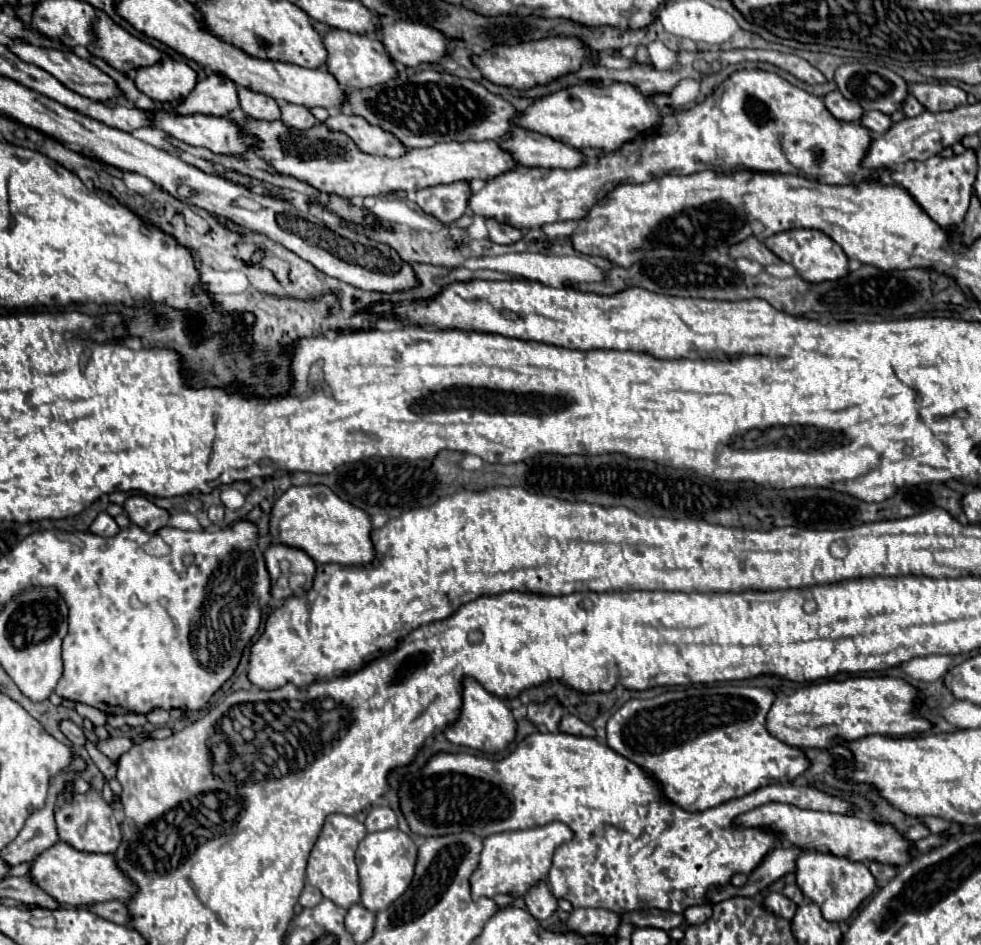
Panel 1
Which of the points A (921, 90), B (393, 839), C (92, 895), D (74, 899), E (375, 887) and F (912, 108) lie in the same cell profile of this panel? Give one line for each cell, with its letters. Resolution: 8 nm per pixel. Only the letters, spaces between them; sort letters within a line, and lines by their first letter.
A
B E
C D
F

